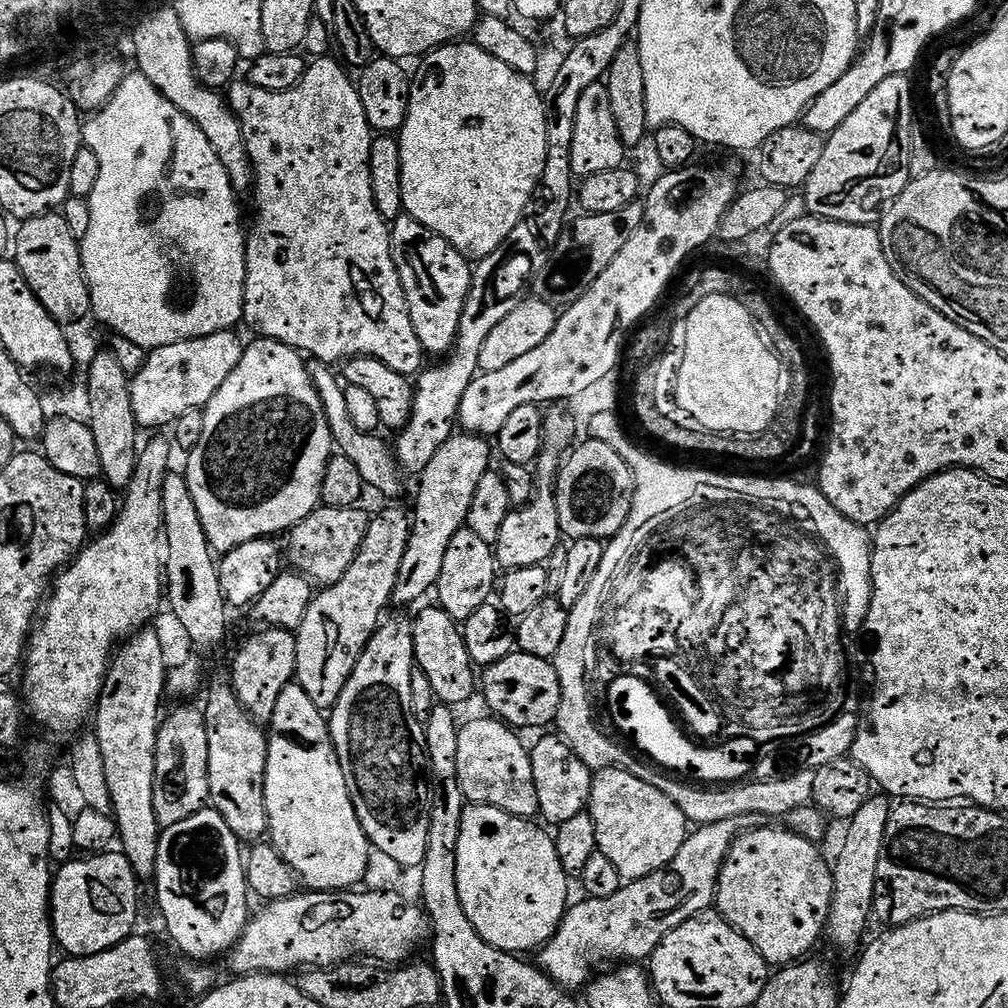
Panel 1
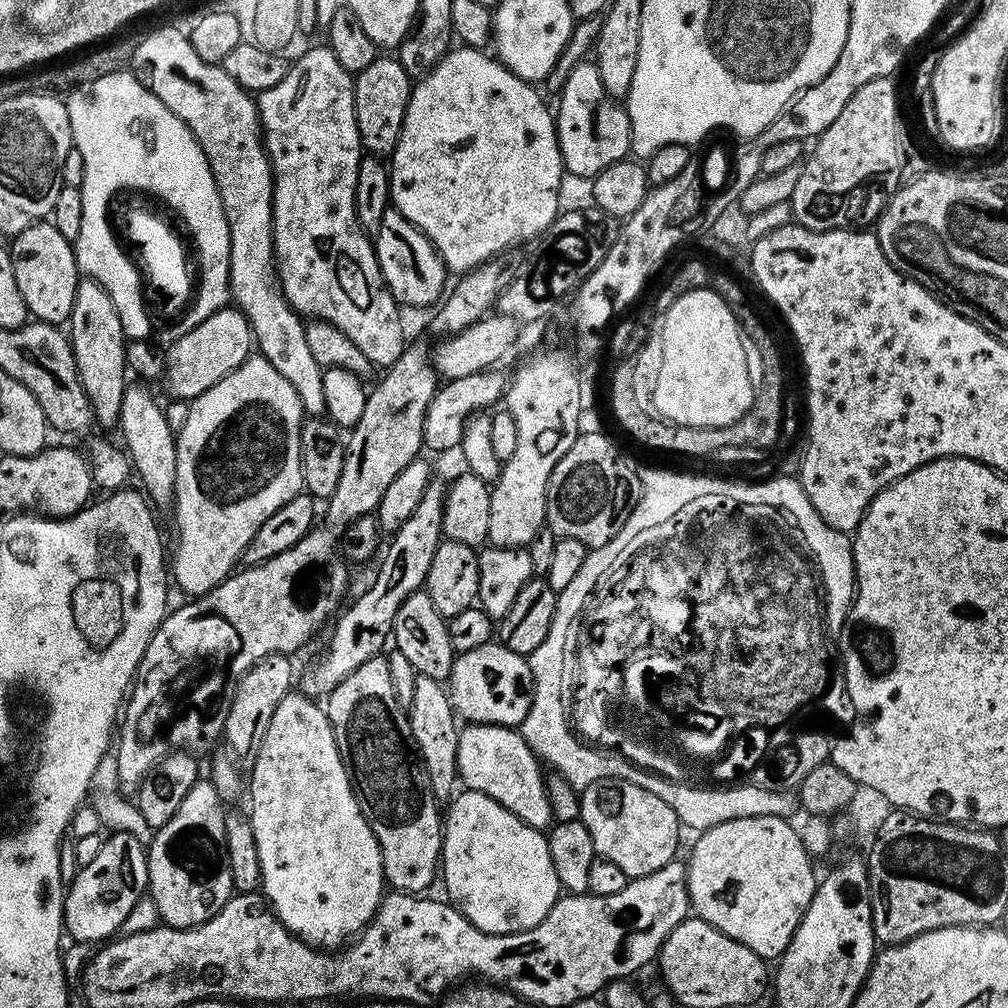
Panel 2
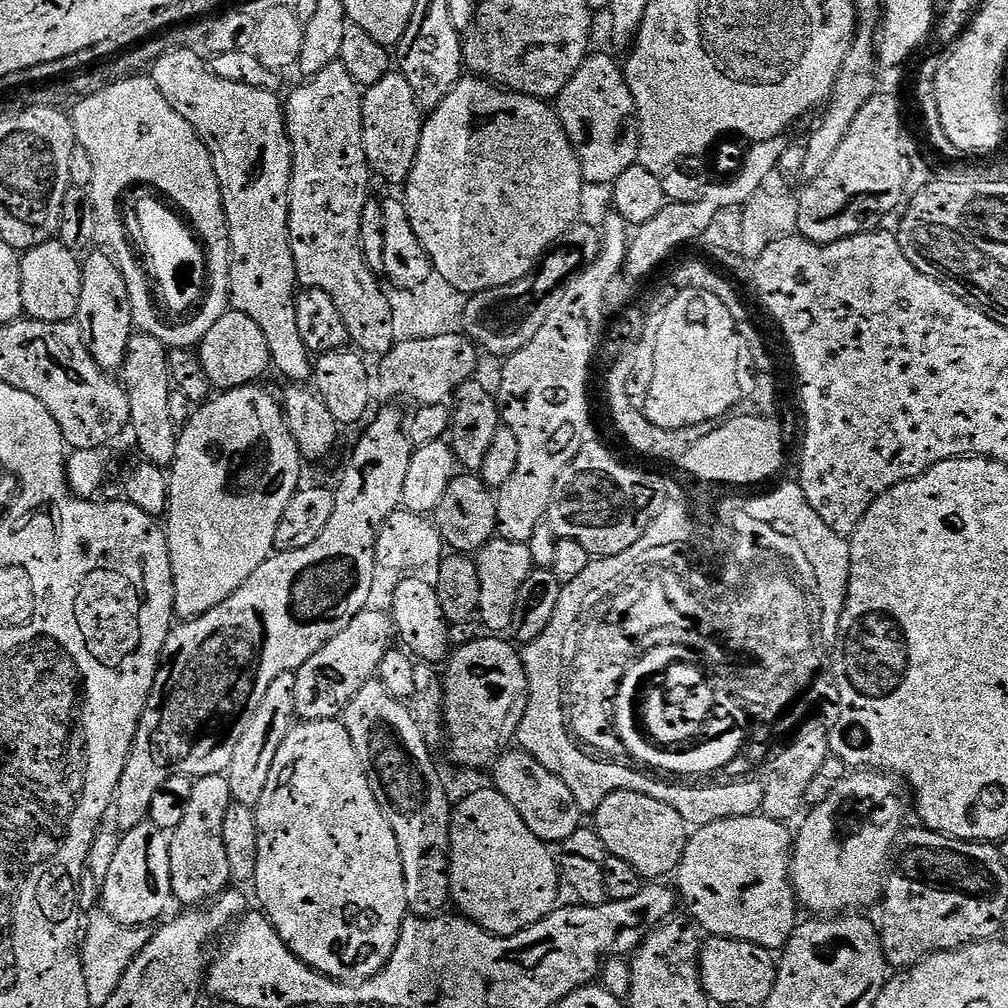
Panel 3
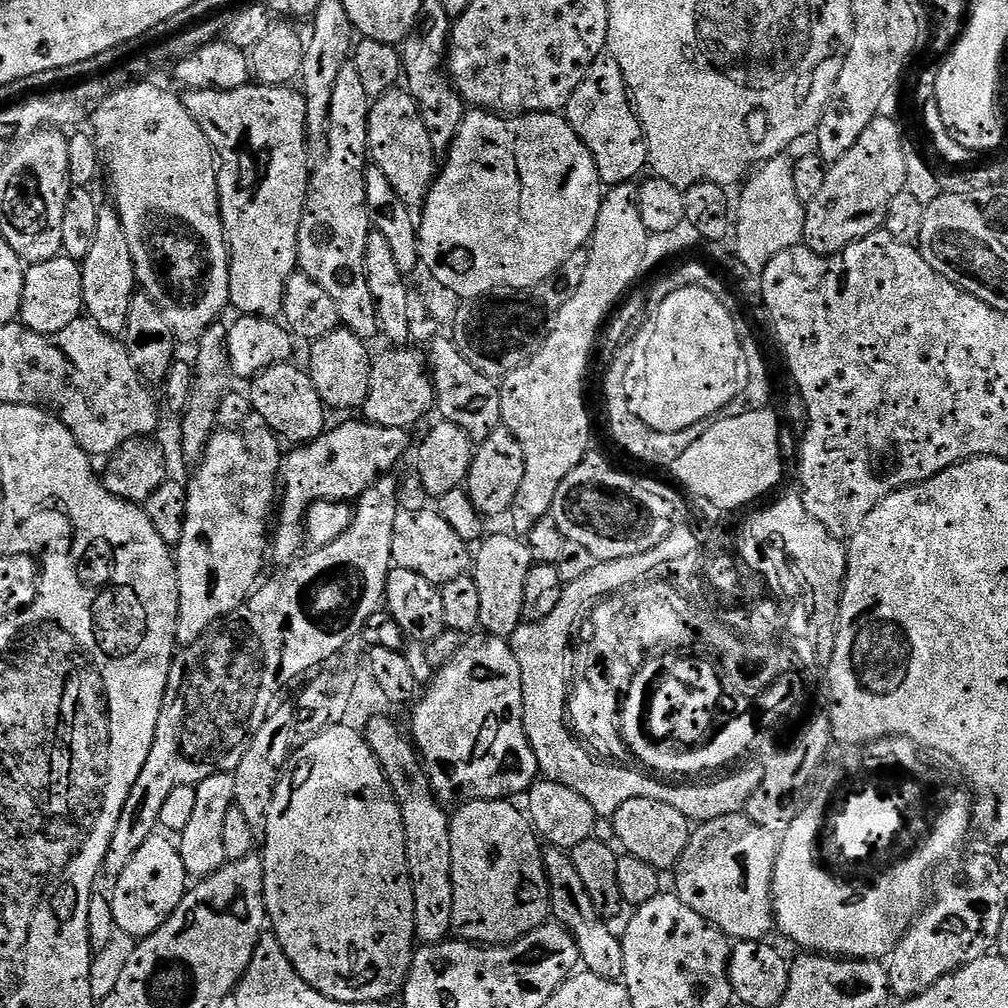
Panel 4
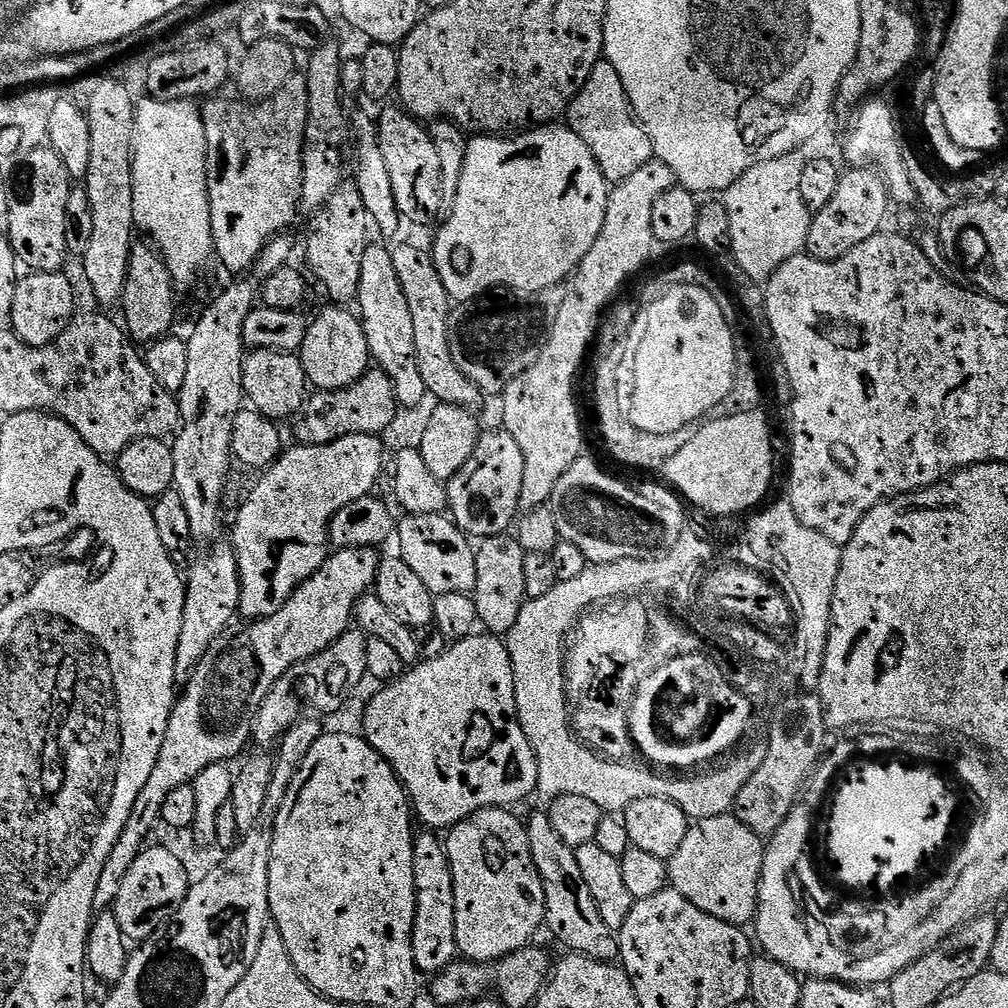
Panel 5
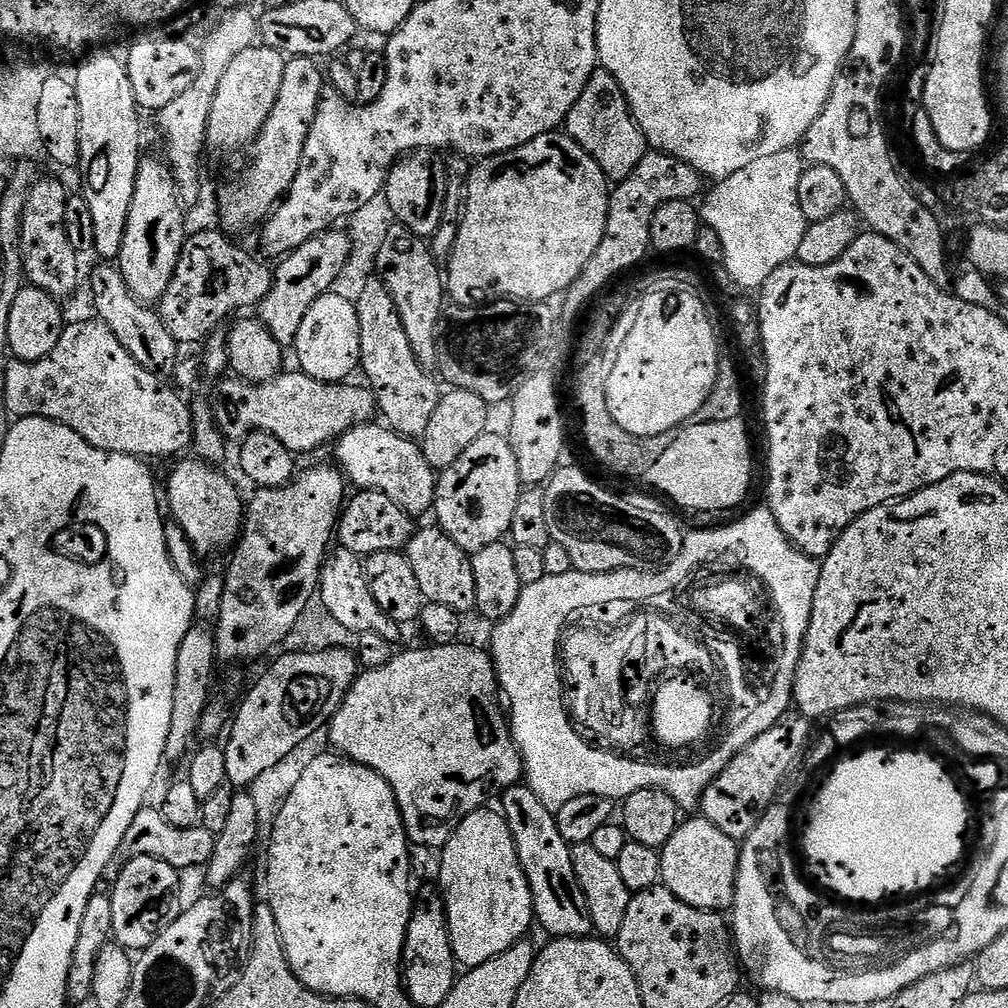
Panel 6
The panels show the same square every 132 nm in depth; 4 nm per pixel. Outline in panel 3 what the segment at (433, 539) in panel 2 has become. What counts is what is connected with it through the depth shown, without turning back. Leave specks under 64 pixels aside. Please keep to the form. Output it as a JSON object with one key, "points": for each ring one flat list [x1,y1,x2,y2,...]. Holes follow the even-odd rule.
{"points":[[367,608,358,613,338,637,332,638,318,654,314,654,299,668,294,696,296,716,299,719,337,719,361,686,375,677,396,635,391,615,373,610]]}

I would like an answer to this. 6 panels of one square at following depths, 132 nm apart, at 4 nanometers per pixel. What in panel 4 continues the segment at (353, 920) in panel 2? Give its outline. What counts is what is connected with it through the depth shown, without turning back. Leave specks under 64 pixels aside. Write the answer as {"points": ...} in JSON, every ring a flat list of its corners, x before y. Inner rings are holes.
{"points":[[340,723,332,727,319,729,310,735,304,745,291,753,290,759,276,784,274,798,264,817,264,906,267,912,267,923,278,938,280,949,294,966,294,970,318,994,330,998,334,1002,350,1002,353,1006,360,1004,376,1004,379,1000,388,1000,404,987,404,979,408,977,408,967,412,961,416,927,414,926,414,894,412,879,408,873,406,858,406,830,402,822,402,814,398,802,384,777,380,763,370,750,367,740,359,731,350,729]]}

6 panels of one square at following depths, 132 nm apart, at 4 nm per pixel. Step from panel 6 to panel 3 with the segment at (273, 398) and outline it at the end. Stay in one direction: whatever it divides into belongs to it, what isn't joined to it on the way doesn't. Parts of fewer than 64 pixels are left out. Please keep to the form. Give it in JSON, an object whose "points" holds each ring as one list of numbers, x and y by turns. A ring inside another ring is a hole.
{"points":[[452,333,452,334,445,334,442,337,438,338,422,338,421,340,412,340,412,341,399,341,393,343,392,349,390,349,387,354,385,354,382,359,379,361,380,364,380,380,378,376,378,388,385,392,388,396,405,396,408,400,413,400,413,405,416,406,423,406,426,404,442,404,448,401,451,401,453,397,456,395,457,388,461,388,466,381,473,379,477,375,476,367,480,364,480,356,481,353,478,351,475,344,472,343,471,340,468,339,467,336,461,333]]}

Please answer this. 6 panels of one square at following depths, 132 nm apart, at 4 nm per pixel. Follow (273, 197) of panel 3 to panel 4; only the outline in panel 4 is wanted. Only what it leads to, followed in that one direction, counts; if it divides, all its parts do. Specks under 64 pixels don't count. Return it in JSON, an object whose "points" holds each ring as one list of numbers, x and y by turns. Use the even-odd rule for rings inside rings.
{"points":[[249,82,238,89,192,89,183,93,182,99,190,118,198,122,202,134,212,143,212,151,216,153,222,167,217,171,218,194,220,195,220,217,224,223,224,238,228,241,228,304,236,307,237,313,245,316,261,316,264,320,276,320,284,310,286,282,298,271,298,234,304,213,304,200,308,197,308,181,310,179,310,163,308,164,308,104,304,101,303,91,292,86,273,86,259,82]]}

